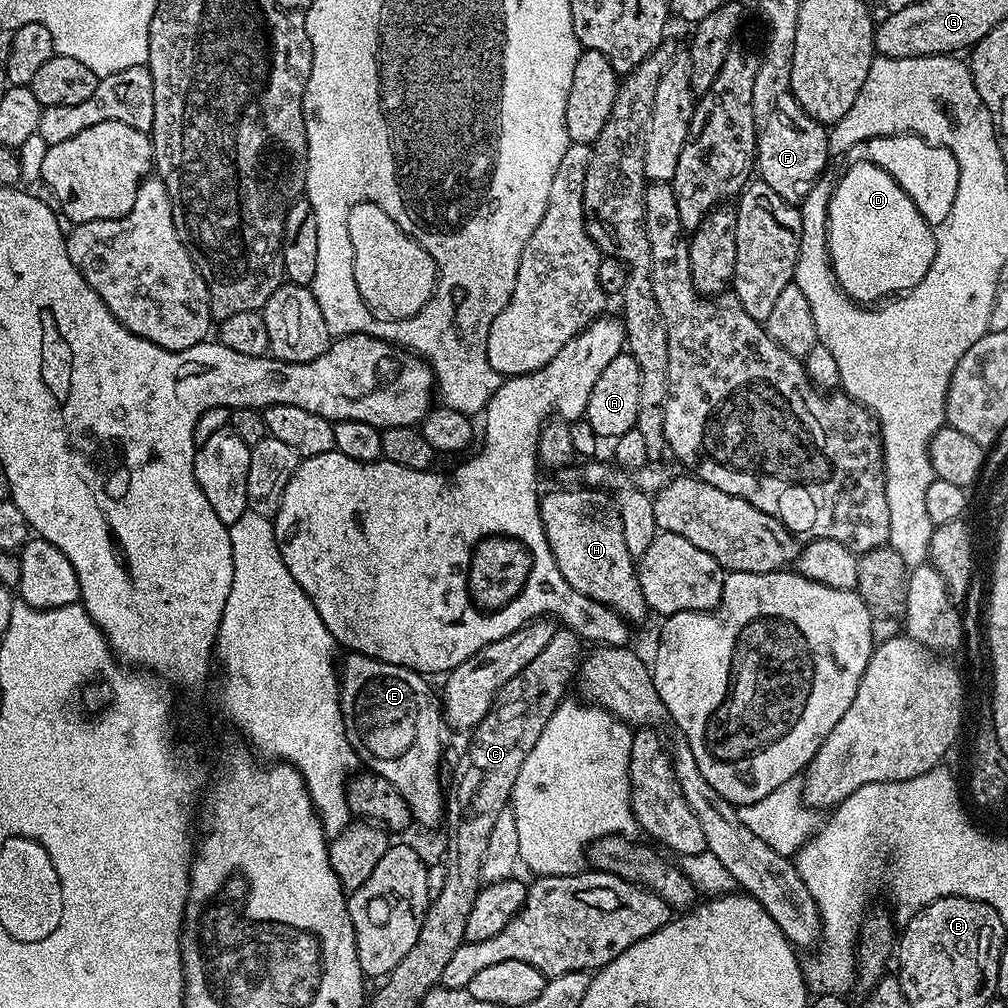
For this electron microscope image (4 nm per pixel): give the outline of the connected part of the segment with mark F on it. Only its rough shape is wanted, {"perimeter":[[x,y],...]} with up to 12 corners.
{"perimeter":[[792,95],[756,137],[762,183],[799,202],[821,183],[828,128]]}

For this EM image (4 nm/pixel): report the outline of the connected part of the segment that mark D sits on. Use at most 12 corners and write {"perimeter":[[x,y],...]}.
{"perimeter":[[867,158],[833,187],[836,283],[866,306],[911,291],[933,225]]}

